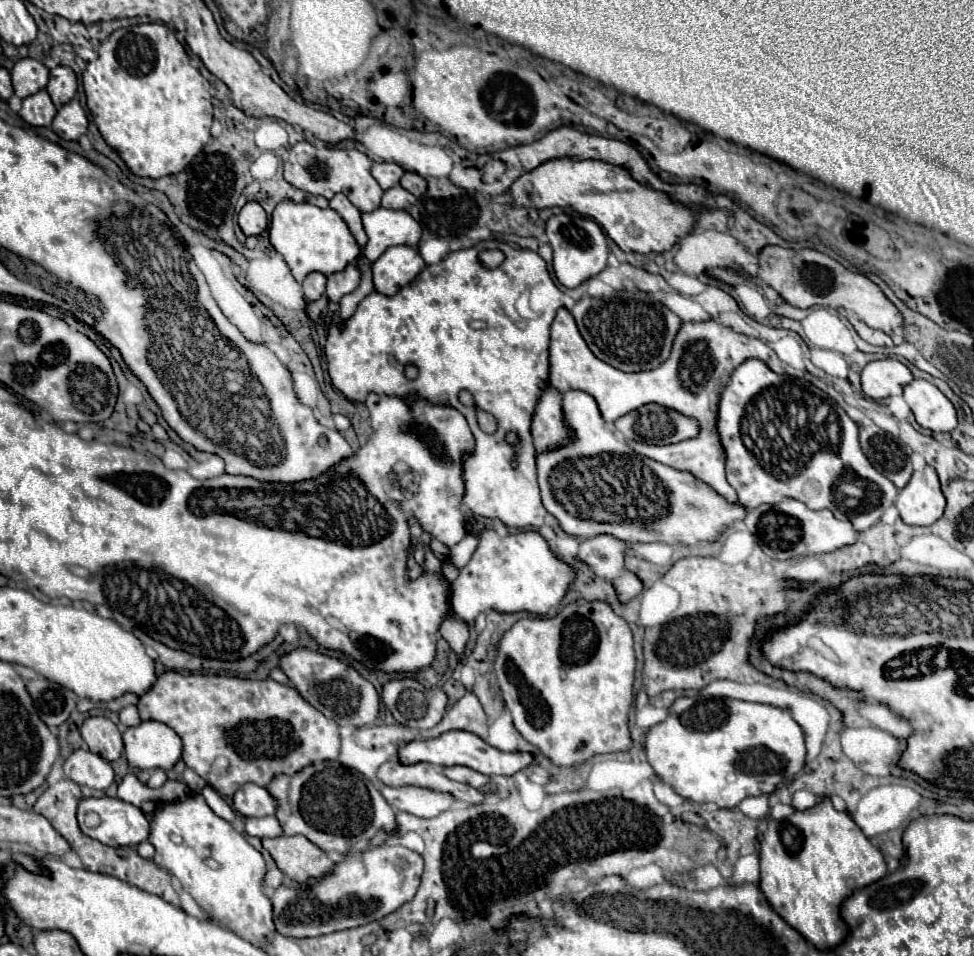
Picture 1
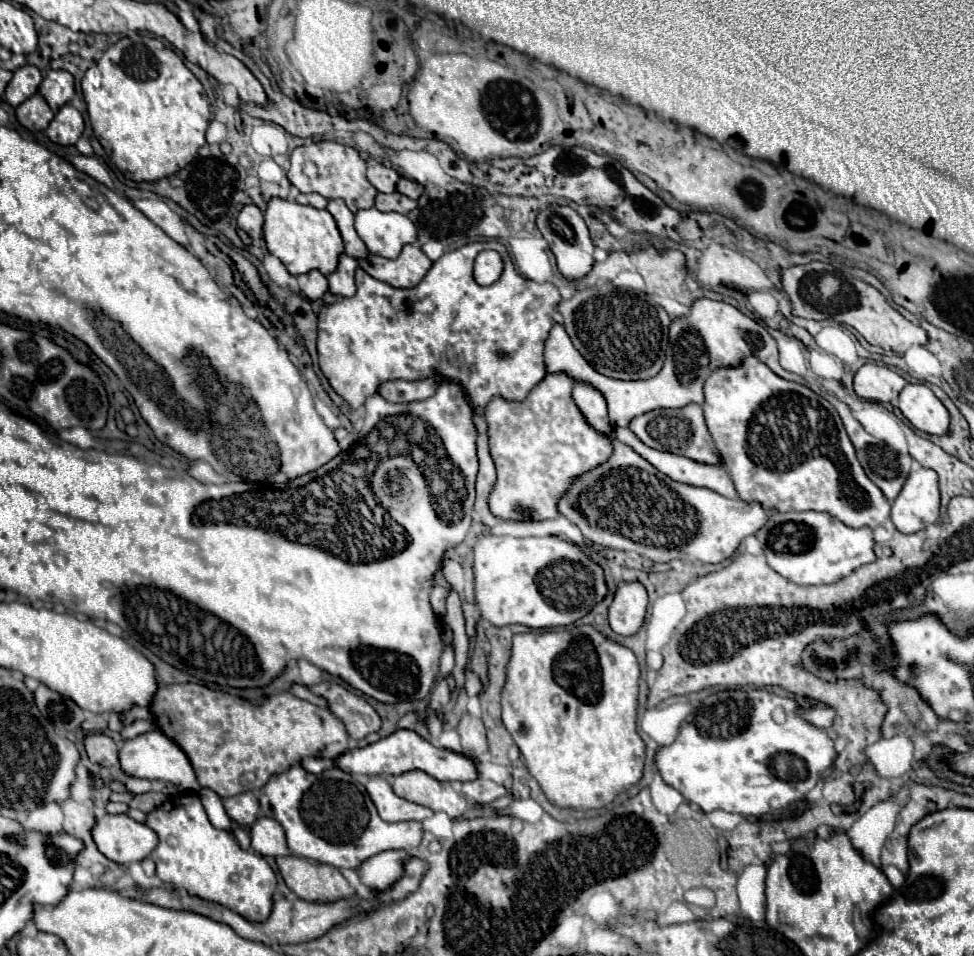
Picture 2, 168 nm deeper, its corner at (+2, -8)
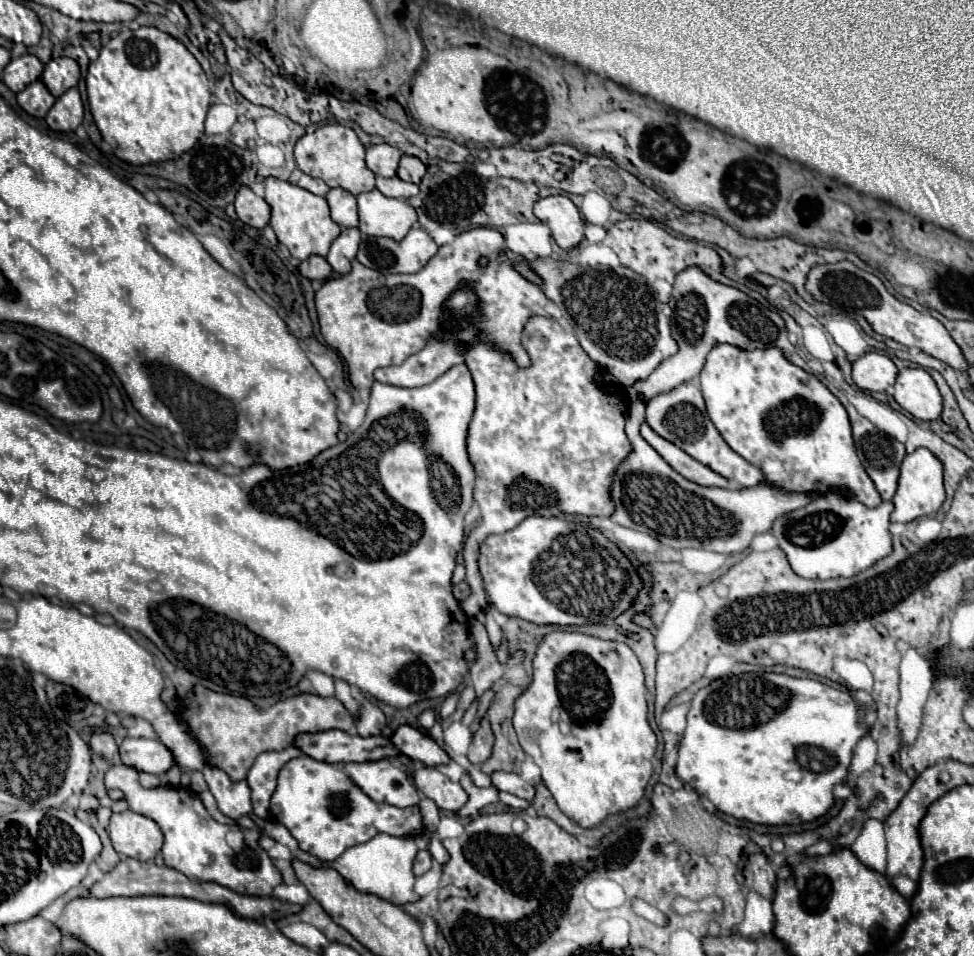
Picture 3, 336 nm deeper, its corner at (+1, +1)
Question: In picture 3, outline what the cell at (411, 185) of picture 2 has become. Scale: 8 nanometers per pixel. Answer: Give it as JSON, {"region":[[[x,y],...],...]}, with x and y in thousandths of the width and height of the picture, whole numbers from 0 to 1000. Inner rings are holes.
{"region":[[[413,162],[411,175],[409,175],[409,185],[411,185],[413,189],[421,189],[421,191],[425,191],[425,194],[431,194],[435,181],[437,181],[437,175],[433,173],[431,166]]]}

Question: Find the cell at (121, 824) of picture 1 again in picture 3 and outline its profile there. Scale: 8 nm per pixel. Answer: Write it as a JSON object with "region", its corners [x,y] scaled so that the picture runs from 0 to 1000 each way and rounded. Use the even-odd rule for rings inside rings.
{"region":[[[138,848],[115,850],[111,873],[123,894],[142,901],[158,899],[168,880],[160,859]]]}

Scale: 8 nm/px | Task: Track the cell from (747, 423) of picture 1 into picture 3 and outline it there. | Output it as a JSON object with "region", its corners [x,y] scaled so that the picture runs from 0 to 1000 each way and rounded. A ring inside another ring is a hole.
{"region":[[[737,361],[733,363],[733,367],[729,367],[719,390],[719,399],[727,436],[731,438],[741,459],[768,484],[778,486],[791,507],[811,516],[842,518],[864,512],[889,530],[901,530],[906,526],[897,503],[891,499],[879,476],[867,424],[836,392],[807,378],[803,367],[799,367],[797,363],[764,367],[754,361]]]}

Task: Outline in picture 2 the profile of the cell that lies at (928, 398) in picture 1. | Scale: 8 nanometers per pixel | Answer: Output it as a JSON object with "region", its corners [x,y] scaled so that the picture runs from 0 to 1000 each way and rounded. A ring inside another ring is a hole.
{"region":[[[931,402],[923,412],[925,433],[946,452],[970,454],[974,431],[950,402]]]}

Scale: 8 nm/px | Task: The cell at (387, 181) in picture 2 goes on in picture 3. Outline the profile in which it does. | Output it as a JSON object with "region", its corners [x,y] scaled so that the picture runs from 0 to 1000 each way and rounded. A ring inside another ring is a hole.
{"region":[[[392,150],[392,152],[382,152],[376,156],[376,173],[380,179],[384,179],[386,183],[392,183],[392,185],[405,185],[407,183],[407,177],[409,177],[409,168],[411,168],[413,160],[398,152],[398,150]]]}

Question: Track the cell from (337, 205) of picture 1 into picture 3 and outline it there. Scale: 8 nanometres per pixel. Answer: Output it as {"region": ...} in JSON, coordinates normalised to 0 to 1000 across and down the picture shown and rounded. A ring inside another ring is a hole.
{"region":[[[339,198],[339,202],[335,204],[335,210],[339,214],[341,221],[341,229],[353,237],[368,237],[368,217],[366,217],[366,206],[359,204],[353,198]]]}

